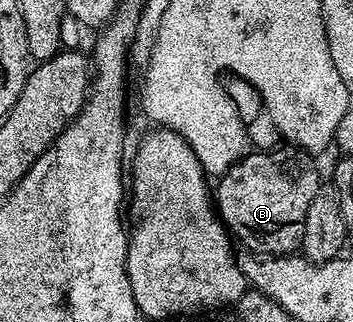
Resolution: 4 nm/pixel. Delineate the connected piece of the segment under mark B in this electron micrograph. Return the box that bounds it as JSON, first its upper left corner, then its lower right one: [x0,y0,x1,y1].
[216,144,320,256]

